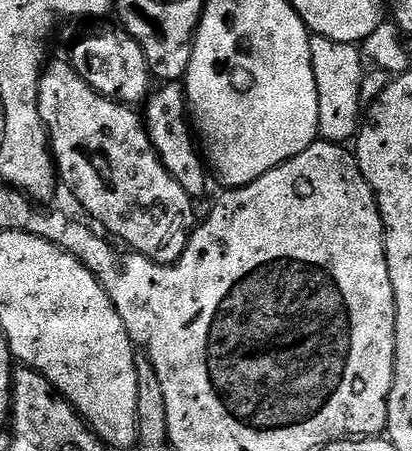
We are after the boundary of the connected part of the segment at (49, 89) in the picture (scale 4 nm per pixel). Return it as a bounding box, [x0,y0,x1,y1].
[37,60,197,266]

